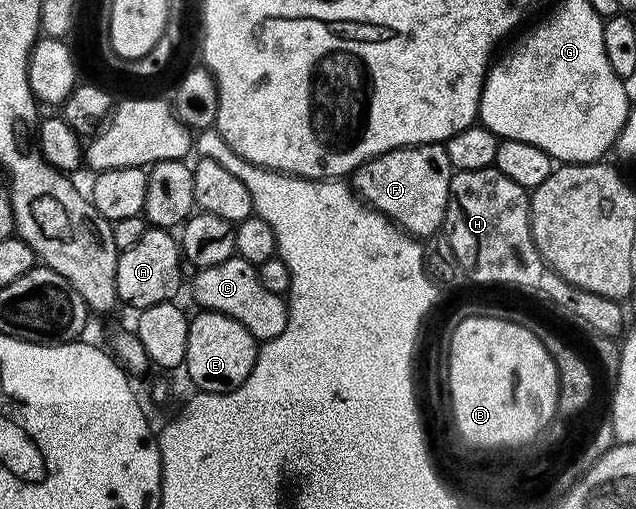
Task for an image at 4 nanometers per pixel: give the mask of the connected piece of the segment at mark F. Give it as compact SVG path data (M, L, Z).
M443 144L407 145L362 163L351 173L350 184L365 205L371 205L405 233L417 239L432 239L444 223L453 172Z

